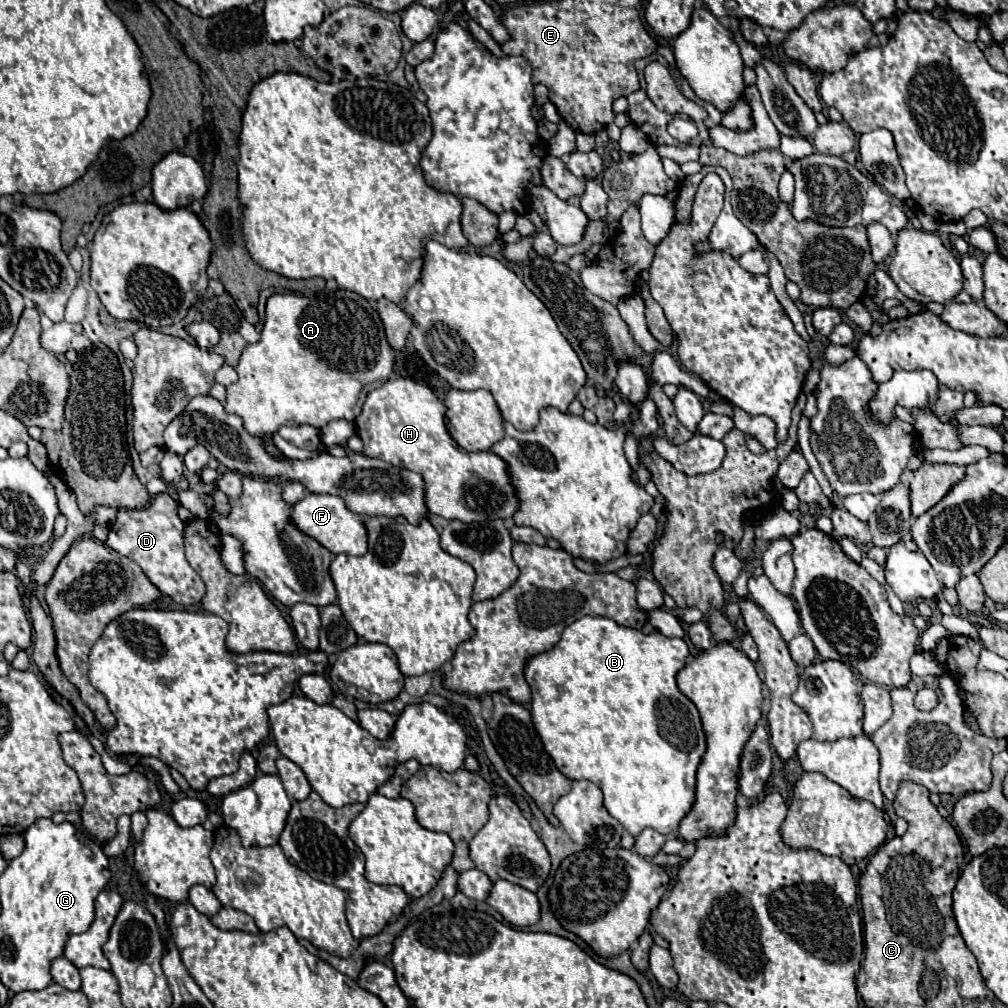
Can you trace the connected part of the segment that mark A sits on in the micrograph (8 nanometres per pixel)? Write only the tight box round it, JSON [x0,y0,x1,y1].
[225,289,393,457]

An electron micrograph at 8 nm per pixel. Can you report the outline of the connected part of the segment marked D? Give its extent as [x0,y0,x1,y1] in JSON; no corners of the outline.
[105,493,205,605]

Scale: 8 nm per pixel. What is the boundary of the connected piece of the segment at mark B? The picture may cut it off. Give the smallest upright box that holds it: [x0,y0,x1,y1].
[525,617,707,835]

